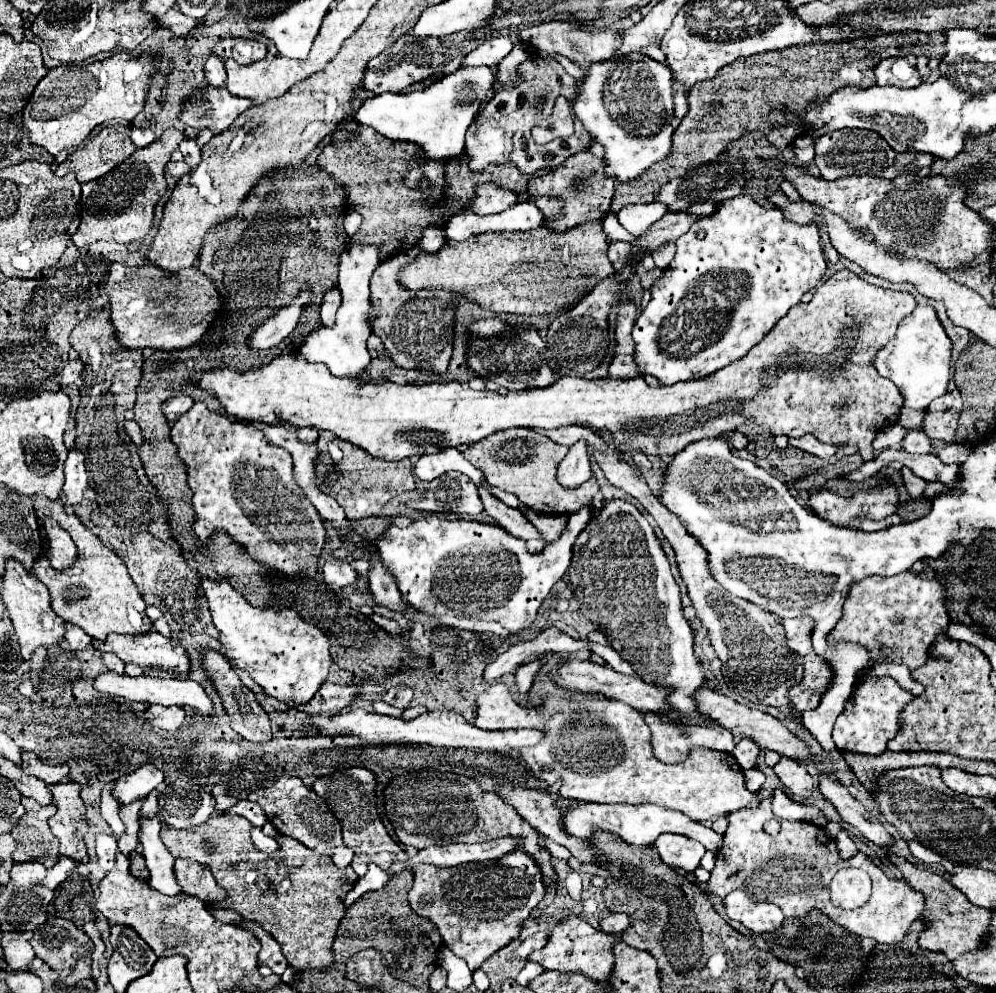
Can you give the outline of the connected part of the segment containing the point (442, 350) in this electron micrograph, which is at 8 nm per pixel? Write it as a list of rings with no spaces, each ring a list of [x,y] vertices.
[[[411,247],[405,253],[399,253],[387,261],[383,261],[371,279],[371,297],[373,297],[373,309],[375,309],[375,321],[373,321],[373,333],[381,337],[387,355],[403,369],[419,369],[419,371],[431,371],[431,373],[445,373],[449,359],[451,359],[451,351],[453,351],[453,337],[455,337],[455,305],[459,303],[461,295],[457,291],[449,291],[449,289],[419,289],[419,291],[411,291],[411,289],[403,289],[401,283],[397,281],[397,275],[401,273],[403,267],[407,267],[411,261],[415,261],[421,253],[421,249]]]

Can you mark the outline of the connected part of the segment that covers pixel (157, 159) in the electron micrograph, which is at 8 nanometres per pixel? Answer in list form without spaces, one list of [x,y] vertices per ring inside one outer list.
[[[167,129],[159,139],[151,145],[137,149],[131,157],[111,169],[107,175],[83,183],[81,195],[81,225],[77,233],[71,237],[73,245],[85,247],[95,241],[117,241],[131,243],[149,233],[153,221],[153,209],[157,201],[165,195],[167,183],[163,169],[171,159],[171,153],[179,149],[179,143],[187,137],[179,129]]]

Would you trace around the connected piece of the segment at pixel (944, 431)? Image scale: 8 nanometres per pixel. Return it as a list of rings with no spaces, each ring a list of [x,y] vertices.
[[[955,387],[945,397],[939,397],[932,401],[927,408],[927,415],[923,419],[923,433],[929,439],[941,439],[941,441],[953,441],[955,429],[959,421],[959,413],[963,407],[961,391]]]

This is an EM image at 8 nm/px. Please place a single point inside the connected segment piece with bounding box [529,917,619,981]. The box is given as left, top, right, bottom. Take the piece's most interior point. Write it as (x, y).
(574, 945)

